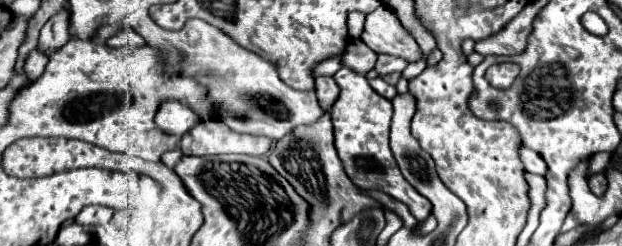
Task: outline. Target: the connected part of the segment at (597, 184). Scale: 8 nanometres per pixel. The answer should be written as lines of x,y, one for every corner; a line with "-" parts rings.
594,173
594,175
590,175
590,189
592,189
596,195
604,195
604,191
606,191
606,175
604,175
604,173

